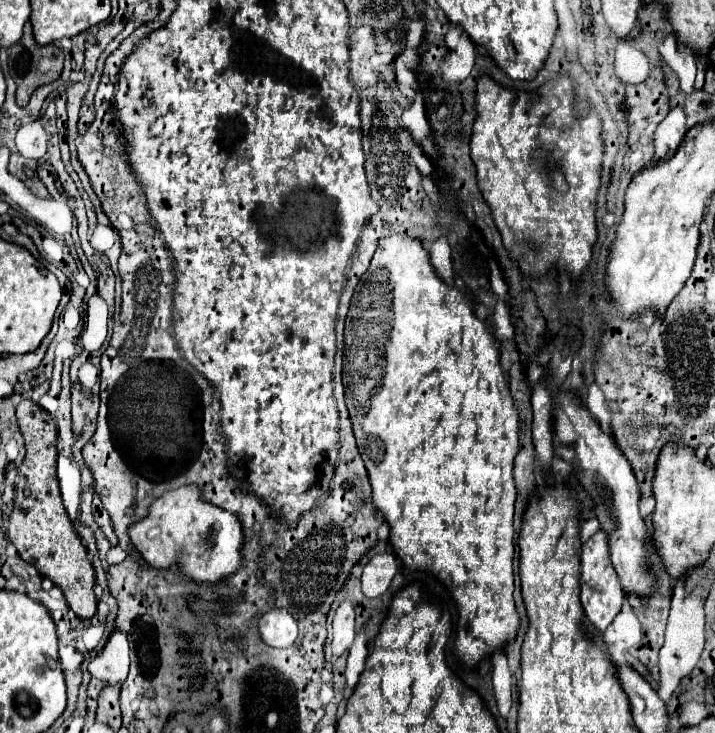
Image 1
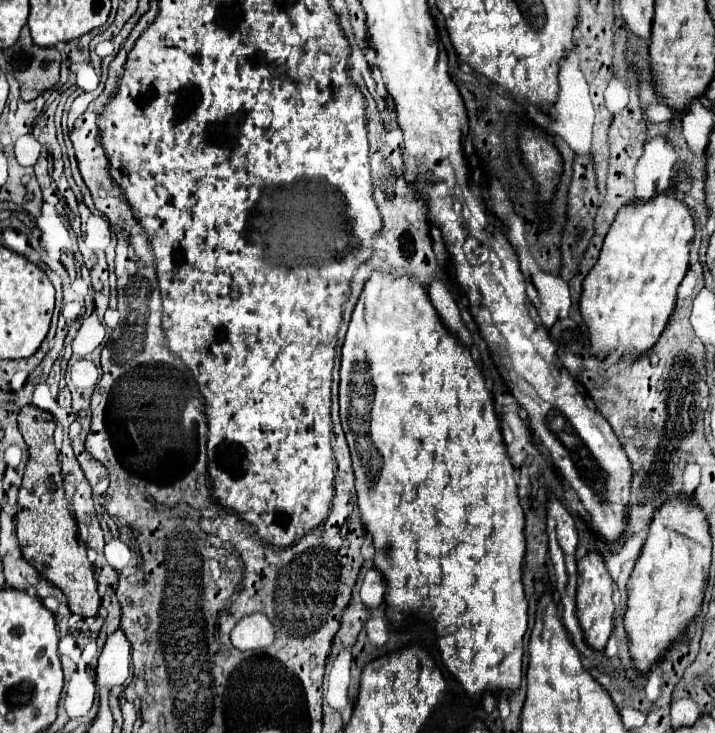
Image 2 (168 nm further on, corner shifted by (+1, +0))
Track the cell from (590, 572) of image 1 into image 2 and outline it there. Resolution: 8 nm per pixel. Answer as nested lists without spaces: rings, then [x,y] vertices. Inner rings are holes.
[[[597,551],[585,553],[577,561],[579,569],[579,581],[577,581],[577,619],[579,625],[585,633],[585,641],[593,649],[603,649],[611,631],[613,631],[613,613],[615,613],[615,603],[613,603],[613,579],[603,563],[603,557]]]

